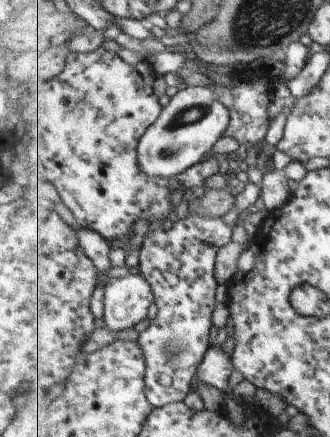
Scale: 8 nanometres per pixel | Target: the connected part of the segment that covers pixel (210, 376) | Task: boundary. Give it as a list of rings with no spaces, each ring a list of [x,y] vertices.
[[[211,346],[207,350],[203,364],[199,366],[195,380],[199,384],[214,386],[222,394],[232,394],[228,384],[229,376],[231,376],[233,370],[235,370],[234,356],[226,355],[221,346]]]

